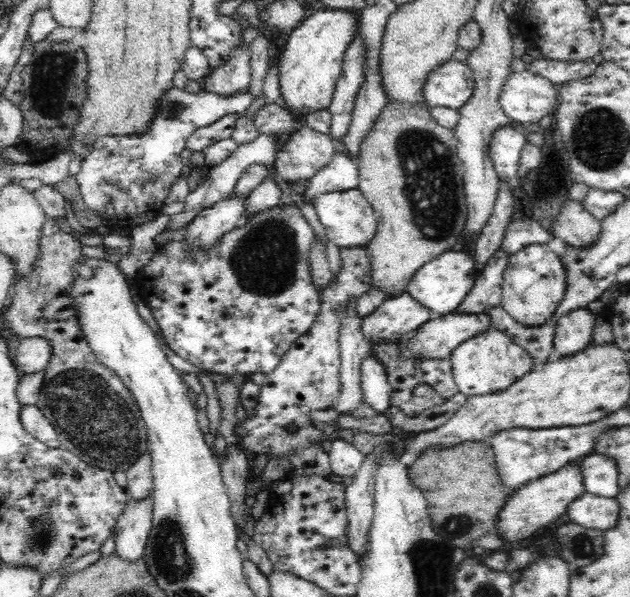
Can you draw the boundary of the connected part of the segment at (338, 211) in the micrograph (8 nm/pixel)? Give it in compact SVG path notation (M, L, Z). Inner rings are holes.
M359 188L346 191L322 192L313 197L313 206L325 233L332 243L342 247L367 246L374 238L378 225L378 214Z

